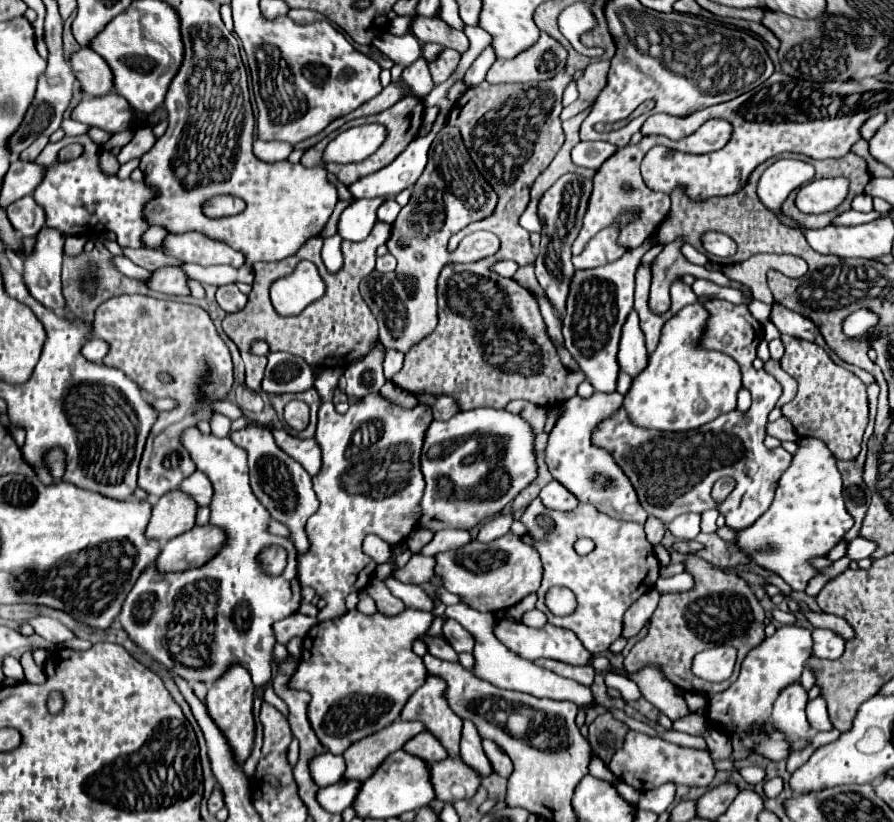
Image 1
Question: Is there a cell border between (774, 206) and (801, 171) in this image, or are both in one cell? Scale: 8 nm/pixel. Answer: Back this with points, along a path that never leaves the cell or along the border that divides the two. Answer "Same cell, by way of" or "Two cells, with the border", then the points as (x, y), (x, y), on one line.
Same cell, by way of (781, 184)

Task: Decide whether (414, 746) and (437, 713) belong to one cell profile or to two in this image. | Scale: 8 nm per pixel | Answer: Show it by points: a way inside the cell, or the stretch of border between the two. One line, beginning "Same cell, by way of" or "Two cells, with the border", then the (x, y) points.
Two cells, with the border (426, 729), (430, 731), (431, 734), (434, 734), (446, 746), (446, 749), (450, 751), (450, 757)

